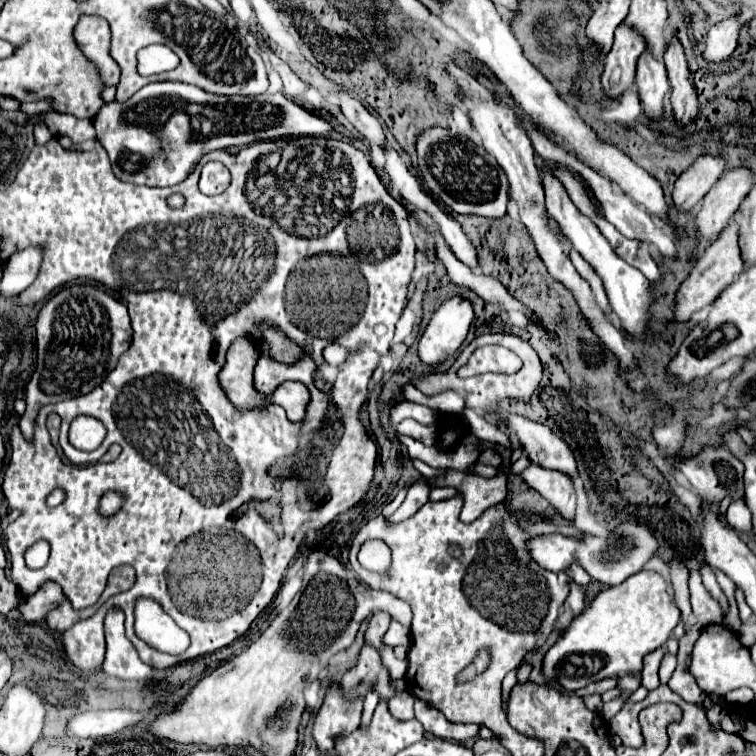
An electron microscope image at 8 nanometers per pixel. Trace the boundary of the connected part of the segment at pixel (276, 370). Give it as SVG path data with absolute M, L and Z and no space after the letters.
M266 352L258 356L258 364L254 366L254 382L258 388L262 388L264 394L270 394L276 386L280 386L284 380L294 380L294 366L282 366L278 362L270 362Z

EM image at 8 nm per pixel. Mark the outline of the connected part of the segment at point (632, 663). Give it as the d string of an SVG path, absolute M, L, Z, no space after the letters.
M640 570L618 586L602 590L592 598L582 614L578 614L562 636L544 654L542 674L548 682L572 692L592 682L634 674L640 676L642 658L660 648L680 620L680 610L666 592L666 580L658 572Z

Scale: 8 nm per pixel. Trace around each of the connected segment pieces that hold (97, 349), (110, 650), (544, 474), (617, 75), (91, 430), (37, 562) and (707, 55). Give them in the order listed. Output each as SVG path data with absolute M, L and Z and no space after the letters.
M68 286L56 296L52 296L40 310L36 320L36 370L26 386L26 412L20 418L20 426L30 438L28 428L34 424L34 418L38 414L38 406L52 404L58 400L74 398L80 394L86 394L94 390L98 384L104 382L104 378L114 370L120 354L130 346L132 340L132 328L130 328L130 316L126 306L108 296L106 292L100 292L96 286Z
M112 608L106 614L106 660L102 670L106 676L122 680L146 680L152 674L152 668L144 664L134 648L134 644L124 634L124 614L118 608Z
M530 464L524 472L520 472L520 478L530 488L538 490L564 520L574 522L576 486L574 482L570 482L570 478L566 478L566 474L558 474L554 470L546 470Z
M620 24L614 34L614 46L604 60L604 70L600 74L602 92L606 98L616 100L628 92L634 84L638 56L646 50L646 42L628 26Z
M78 416L70 425L69 442L78 450L96 450L106 436L104 426L90 416Z
M34 542L30 550L24 552L24 560L28 568L42 568L47 564L50 556L50 544L48 542Z
M732 16L732 18L726 18L726 20L714 24L708 30L706 48L702 50L702 58L710 64L724 62L738 46L740 28L742 28L742 22L738 20L738 16Z

